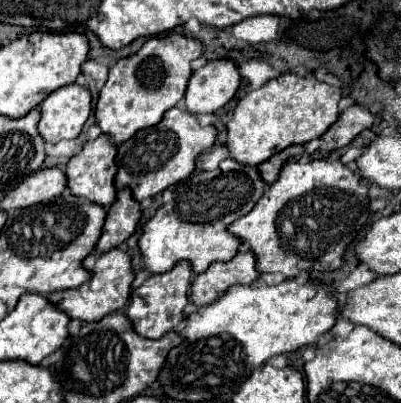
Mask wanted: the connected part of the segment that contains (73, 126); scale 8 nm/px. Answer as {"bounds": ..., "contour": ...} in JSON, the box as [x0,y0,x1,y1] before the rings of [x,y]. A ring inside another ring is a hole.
{"bounds":[38,84,92,144],"contour":[[[78,84],[62,86],[40,104],[40,112],[42,112],[42,118],[38,122],[38,130],[46,142],[56,144],[60,140],[74,140],[82,132],[82,126],[92,112],[92,96],[90,96],[88,88],[84,88],[84,86],[78,86]]]}

